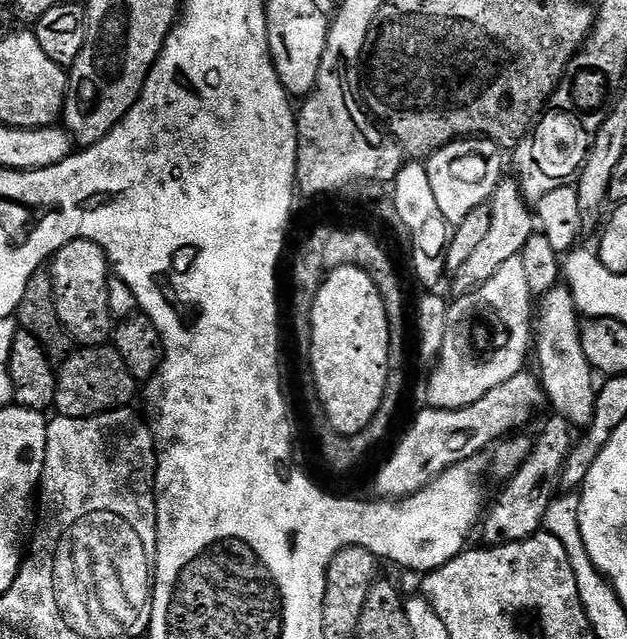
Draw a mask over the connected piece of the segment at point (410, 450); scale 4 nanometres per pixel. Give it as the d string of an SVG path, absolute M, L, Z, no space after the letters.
M520 372L517 376L505 380L505 384L497 384L497 388L485 392L485 396L481 396L481 400L477 400L465 408L456 410L426 408L427 410L421 411L412 420L407 435L396 444L391 459L380 468L379 475L375 478L375 490L379 493L376 495L383 500L398 500L407 498L410 494L416 494L422 486L428 486L433 479L441 476L441 472L469 460L475 454L484 453L488 448L494 447L500 440L508 437L514 431L511 430L514 426L521 426L533 417L535 409L541 404L544 405L545 395L543 383L534 373L527 373Z

